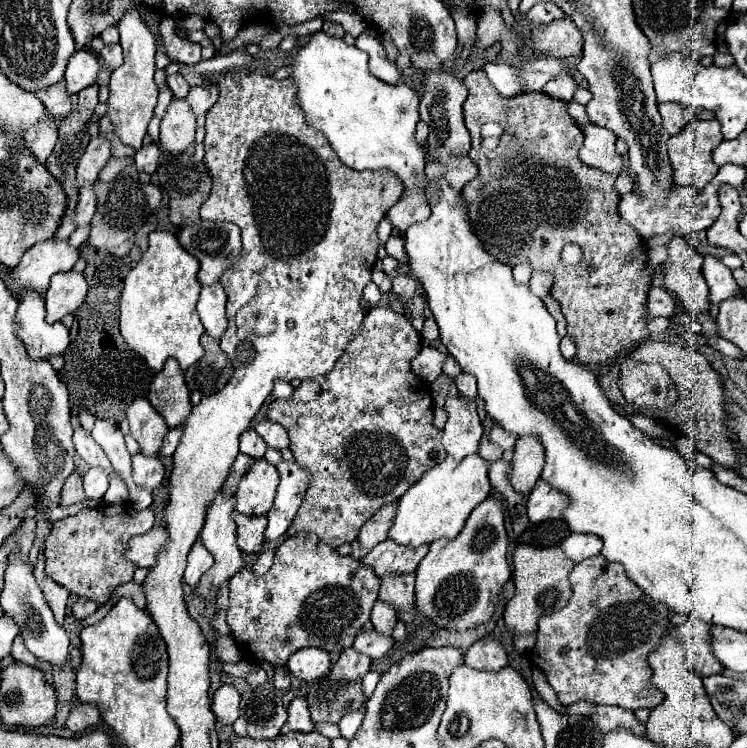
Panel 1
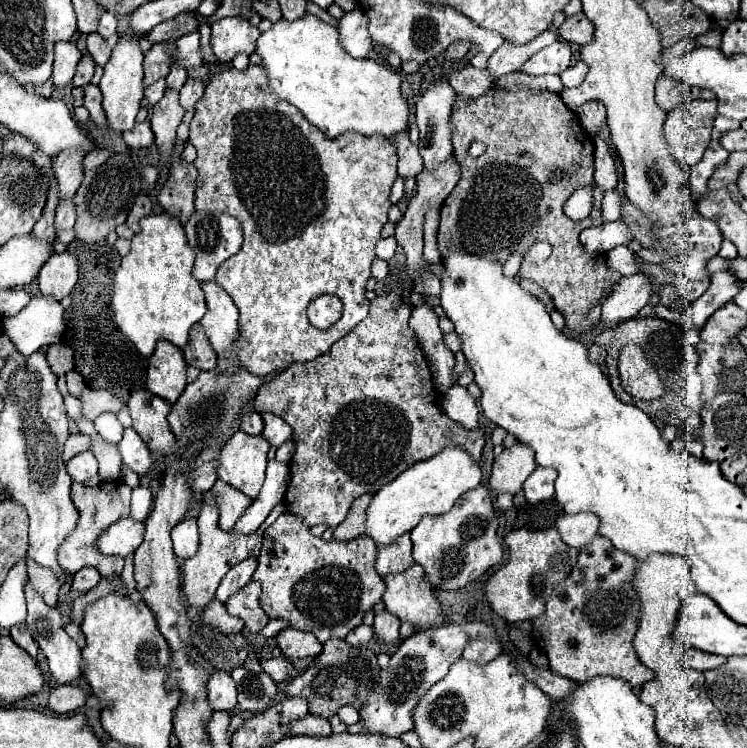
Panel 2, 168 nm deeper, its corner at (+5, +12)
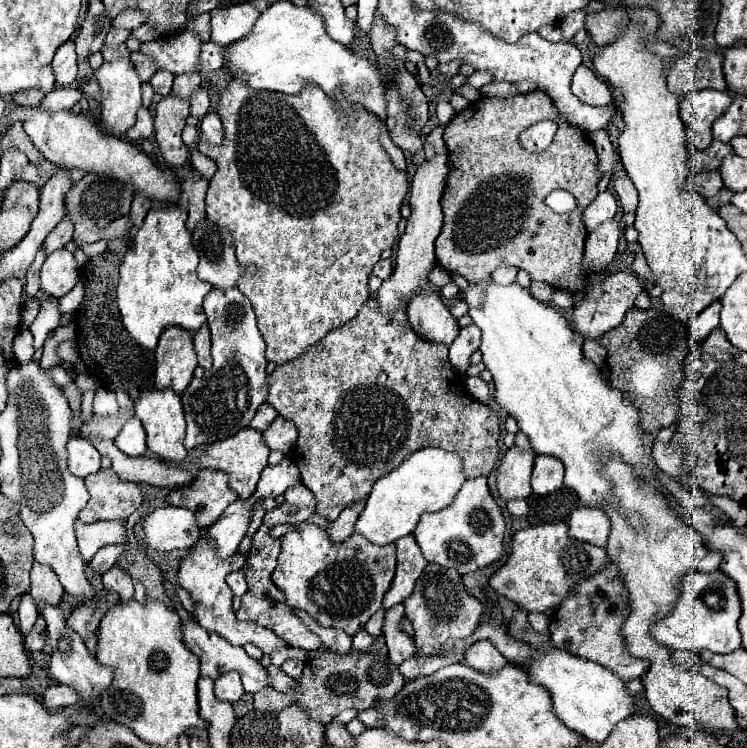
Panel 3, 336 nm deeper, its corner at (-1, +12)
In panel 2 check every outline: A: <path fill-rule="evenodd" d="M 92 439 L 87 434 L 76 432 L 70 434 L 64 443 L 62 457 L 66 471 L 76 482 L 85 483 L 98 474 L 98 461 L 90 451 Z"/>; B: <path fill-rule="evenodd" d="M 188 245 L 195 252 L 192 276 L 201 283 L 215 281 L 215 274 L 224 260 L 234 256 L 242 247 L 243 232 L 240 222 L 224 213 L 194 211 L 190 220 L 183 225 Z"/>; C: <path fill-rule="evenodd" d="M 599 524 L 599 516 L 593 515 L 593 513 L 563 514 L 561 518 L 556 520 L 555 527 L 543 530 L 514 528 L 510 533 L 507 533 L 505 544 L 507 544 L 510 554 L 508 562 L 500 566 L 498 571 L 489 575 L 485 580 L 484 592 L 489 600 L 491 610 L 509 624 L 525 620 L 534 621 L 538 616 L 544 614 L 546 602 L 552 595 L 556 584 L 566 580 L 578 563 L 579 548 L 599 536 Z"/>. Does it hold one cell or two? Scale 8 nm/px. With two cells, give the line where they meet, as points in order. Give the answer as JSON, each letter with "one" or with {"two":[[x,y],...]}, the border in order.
{"A":{"two":[[89,450],[79,451],[65,463]]},"B":"one","C":{"two":[[554,527],[565,543],[578,549]]}}

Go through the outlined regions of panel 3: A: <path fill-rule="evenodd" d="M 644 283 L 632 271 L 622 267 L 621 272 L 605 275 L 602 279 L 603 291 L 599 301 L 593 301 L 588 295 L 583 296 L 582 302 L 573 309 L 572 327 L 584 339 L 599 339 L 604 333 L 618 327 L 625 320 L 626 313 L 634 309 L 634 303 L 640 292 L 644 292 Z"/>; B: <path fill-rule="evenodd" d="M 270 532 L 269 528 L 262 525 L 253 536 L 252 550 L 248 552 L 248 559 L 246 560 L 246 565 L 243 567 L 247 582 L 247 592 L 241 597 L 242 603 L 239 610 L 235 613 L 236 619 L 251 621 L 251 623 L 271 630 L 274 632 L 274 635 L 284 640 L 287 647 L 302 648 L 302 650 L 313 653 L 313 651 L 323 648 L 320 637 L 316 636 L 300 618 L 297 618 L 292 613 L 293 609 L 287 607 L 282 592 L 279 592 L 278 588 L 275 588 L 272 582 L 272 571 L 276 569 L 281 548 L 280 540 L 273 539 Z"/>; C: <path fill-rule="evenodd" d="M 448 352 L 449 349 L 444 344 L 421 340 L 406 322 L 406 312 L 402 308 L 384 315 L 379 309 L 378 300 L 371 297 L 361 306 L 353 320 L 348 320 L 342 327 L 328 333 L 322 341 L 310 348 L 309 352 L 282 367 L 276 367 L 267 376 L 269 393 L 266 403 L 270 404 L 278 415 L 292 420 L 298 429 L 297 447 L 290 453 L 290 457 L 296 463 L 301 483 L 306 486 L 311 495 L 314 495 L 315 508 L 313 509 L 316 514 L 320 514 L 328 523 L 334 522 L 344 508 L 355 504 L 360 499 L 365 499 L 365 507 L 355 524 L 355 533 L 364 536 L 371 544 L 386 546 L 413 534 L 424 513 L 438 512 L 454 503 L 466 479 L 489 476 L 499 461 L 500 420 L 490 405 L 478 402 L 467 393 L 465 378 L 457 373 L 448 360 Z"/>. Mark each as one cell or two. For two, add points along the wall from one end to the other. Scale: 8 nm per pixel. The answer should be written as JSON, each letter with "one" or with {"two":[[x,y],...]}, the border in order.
{"A":"one","B":"one","C":{"two":[[467,478],[463,462],[454,451],[423,447],[382,475],[366,499]]}}

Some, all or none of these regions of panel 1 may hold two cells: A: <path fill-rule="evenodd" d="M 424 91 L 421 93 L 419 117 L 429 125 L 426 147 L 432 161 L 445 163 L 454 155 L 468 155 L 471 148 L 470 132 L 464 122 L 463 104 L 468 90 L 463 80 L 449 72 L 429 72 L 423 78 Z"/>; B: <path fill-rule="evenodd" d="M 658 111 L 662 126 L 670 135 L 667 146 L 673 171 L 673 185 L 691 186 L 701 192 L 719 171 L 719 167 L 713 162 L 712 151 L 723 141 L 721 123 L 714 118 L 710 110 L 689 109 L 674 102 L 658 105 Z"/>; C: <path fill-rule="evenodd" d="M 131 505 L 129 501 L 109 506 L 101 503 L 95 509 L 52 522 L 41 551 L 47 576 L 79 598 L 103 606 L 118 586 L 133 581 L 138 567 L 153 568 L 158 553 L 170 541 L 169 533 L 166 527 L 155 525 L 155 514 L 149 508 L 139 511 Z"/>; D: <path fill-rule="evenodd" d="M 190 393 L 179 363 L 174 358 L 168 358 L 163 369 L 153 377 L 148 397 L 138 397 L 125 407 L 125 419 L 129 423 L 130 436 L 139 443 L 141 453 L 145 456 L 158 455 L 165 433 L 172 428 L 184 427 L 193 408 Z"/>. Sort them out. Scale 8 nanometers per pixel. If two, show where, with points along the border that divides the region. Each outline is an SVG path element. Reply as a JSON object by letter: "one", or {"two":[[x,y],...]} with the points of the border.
{"A":"one","B":{"two":[[713,118],[705,120],[694,119],[670,136]]},"C":{"two":[[154,525],[144,533],[135,535],[128,542],[124,551],[124,555],[138,566]]},"D":{"two":[[148,397],[152,407],[170,428]]}}

